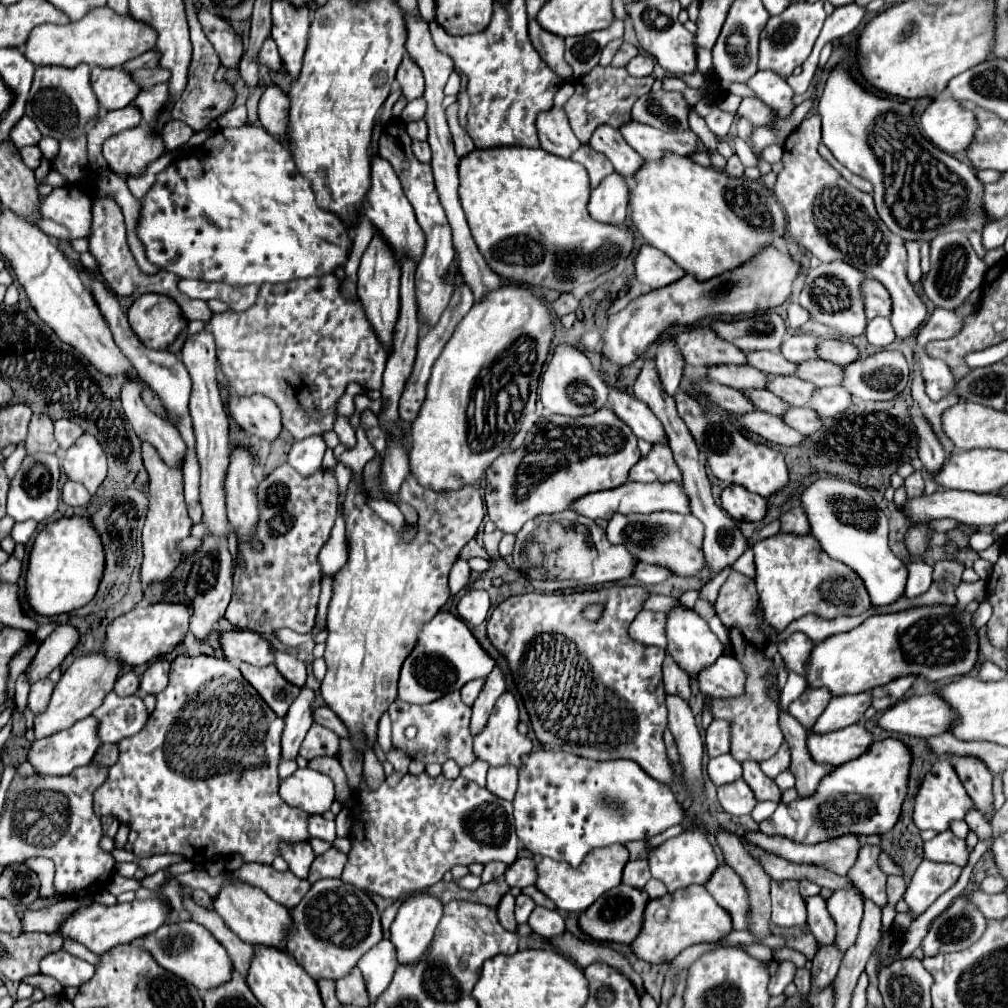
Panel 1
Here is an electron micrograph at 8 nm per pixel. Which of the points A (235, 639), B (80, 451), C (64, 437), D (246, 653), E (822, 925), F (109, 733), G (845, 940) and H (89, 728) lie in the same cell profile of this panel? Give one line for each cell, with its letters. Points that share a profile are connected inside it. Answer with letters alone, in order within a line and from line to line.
A D
B
C
E
F
G
H

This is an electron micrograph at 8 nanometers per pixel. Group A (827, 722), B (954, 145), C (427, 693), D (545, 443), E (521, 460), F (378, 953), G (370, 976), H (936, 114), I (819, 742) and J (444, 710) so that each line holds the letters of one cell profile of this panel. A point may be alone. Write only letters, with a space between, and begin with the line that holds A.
A
B H
C
D E
F G
I
J

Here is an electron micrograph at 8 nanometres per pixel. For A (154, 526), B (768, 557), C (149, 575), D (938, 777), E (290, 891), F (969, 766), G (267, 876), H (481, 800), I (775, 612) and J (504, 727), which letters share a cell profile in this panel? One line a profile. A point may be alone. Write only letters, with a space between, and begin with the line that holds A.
A C
B I
D
E G
F
H
J

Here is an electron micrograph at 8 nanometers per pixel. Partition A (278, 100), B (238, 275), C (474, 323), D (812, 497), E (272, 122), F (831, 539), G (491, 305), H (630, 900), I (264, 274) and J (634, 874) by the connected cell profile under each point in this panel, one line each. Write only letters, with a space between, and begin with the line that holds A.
A E
B I
C G
D F
H
J

